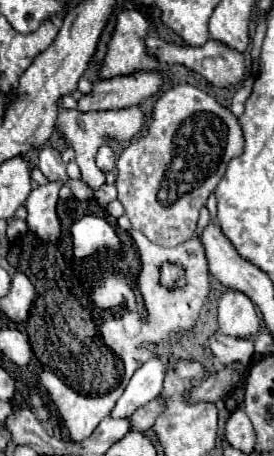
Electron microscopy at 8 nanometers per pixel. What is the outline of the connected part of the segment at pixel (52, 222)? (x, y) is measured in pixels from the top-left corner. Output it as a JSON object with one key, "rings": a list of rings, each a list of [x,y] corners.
{"rings":[[[49,182],[45,186],[37,186],[25,202],[27,208],[25,222],[29,232],[47,242],[57,242],[61,238],[59,218],[55,212],[61,186],[63,186],[61,182]]]}

